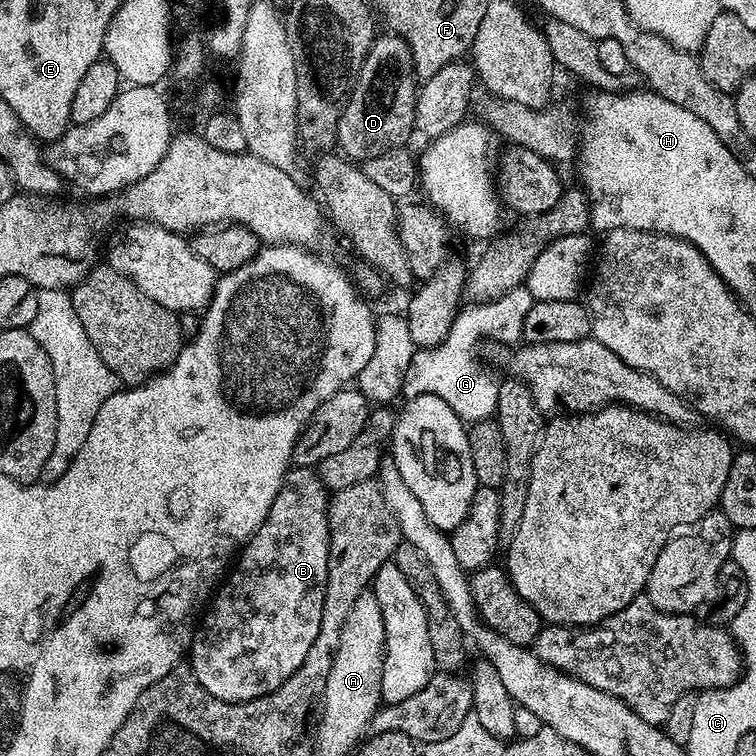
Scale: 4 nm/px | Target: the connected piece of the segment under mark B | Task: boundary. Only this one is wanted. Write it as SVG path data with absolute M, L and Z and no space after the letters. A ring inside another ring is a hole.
M315 467L289 468L284 487L274 498L274 506L270 506L268 519L240 549L234 567L217 587L195 629L190 649L192 673L214 698L227 704L248 704L268 697L306 662L306 654L310 654L310 646L314 646L322 626L322 604L326 598L329 499L330 492Z

